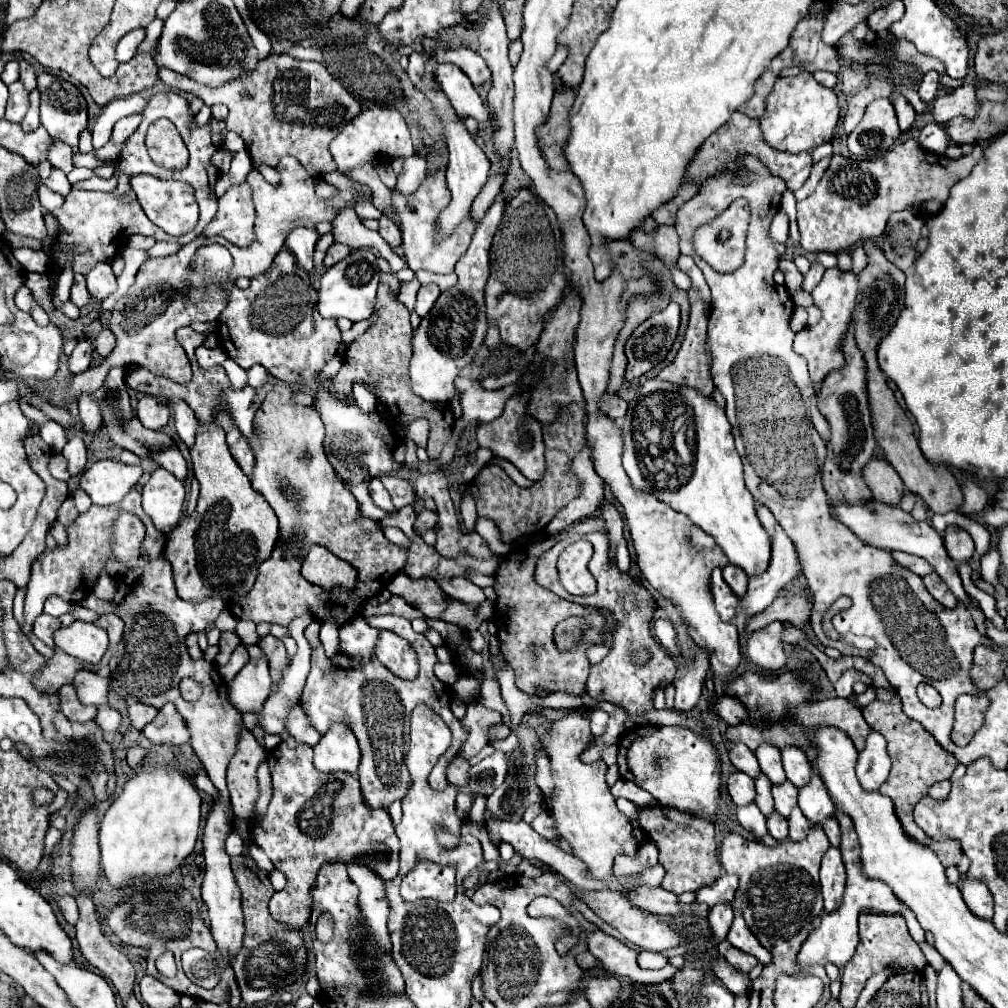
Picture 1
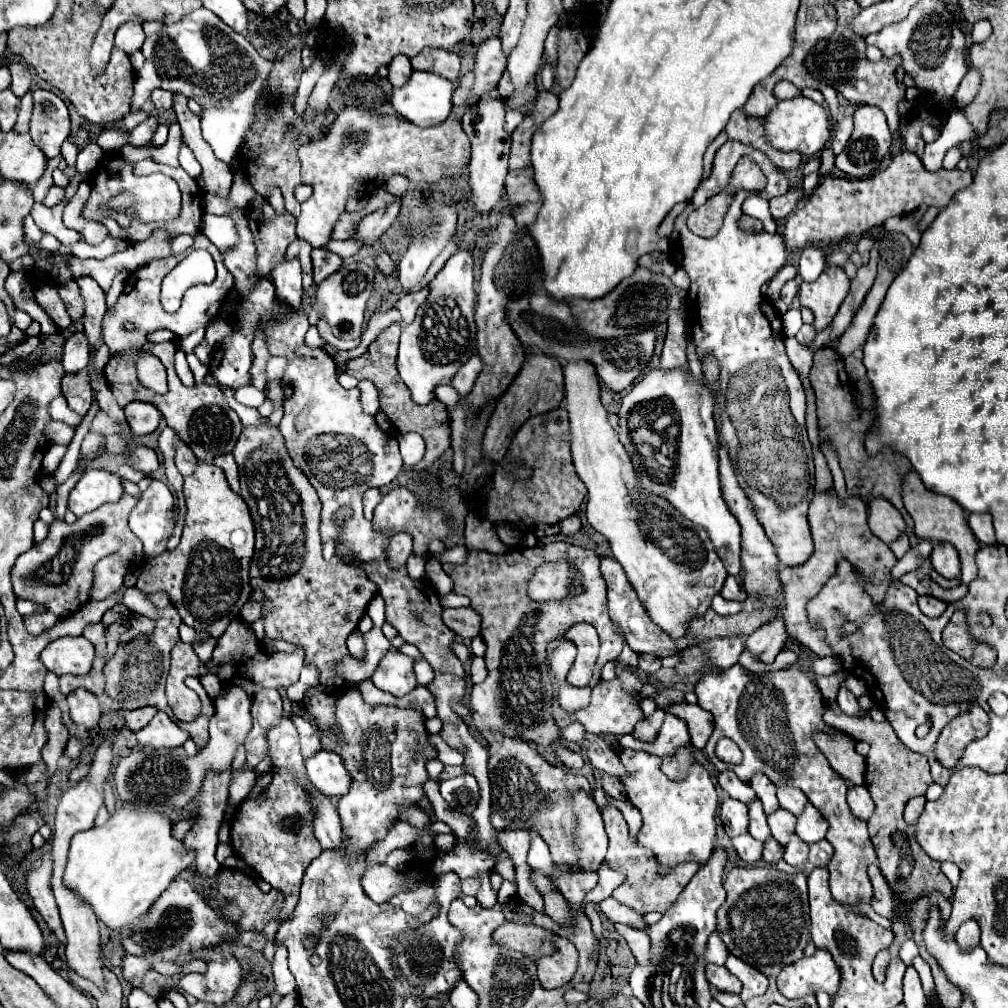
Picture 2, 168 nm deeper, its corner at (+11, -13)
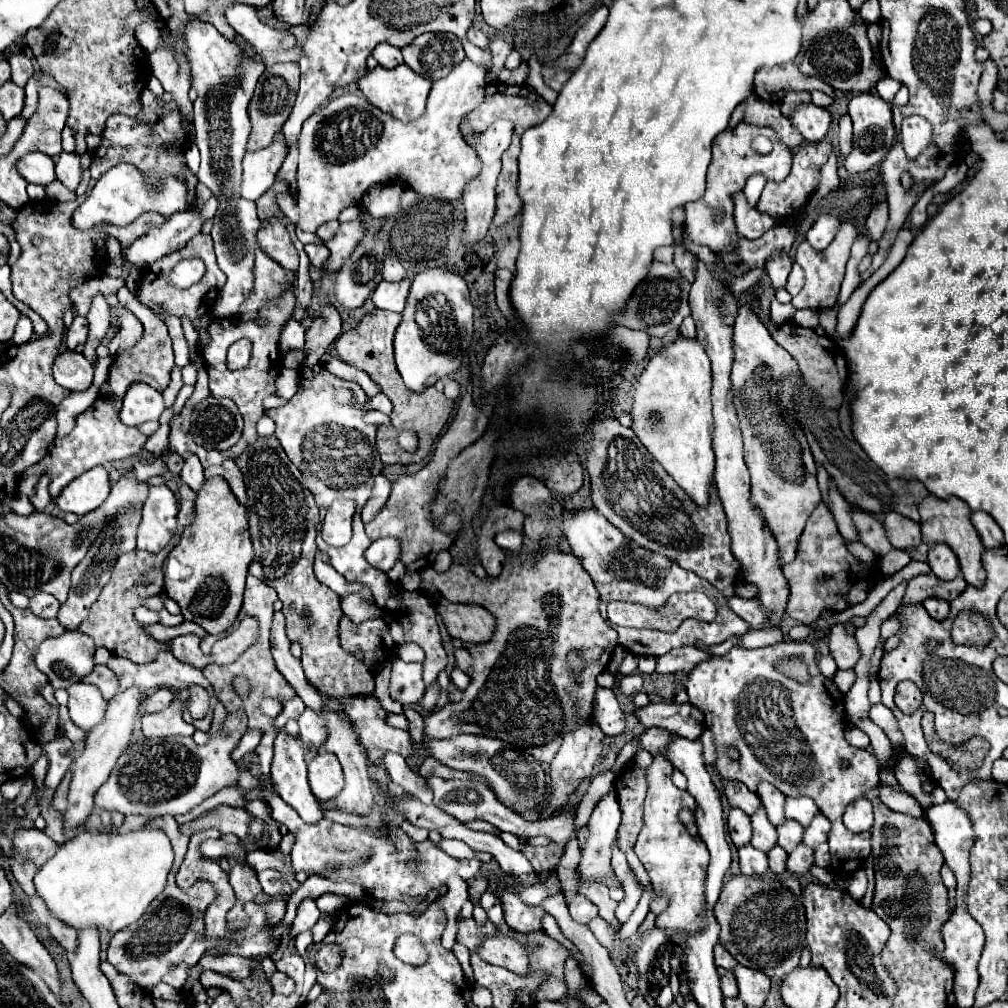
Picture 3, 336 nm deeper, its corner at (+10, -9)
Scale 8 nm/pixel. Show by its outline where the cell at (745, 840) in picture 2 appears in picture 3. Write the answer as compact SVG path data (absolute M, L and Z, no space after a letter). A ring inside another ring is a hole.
M745 845L739 849L739 865L741 865L741 873L751 877L763 877L769 871L767 855L757 851L753 845Z

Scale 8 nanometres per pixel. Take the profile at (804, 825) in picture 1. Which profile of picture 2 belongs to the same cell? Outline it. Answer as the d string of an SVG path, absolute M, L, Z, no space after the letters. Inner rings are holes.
M792 835L788 845L784 847L784 861L790 865L798 865L798 867L804 865L808 861L808 845L800 837Z

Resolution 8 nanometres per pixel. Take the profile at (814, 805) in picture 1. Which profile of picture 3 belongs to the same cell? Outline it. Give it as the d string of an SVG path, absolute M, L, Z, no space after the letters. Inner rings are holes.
M819 813L817 819L813 819L813 823L805 829L805 835L803 835L803 843L811 849L817 849L819 843L827 841L827 835L829 835L829 829L831 829L831 823L825 821L825 817Z

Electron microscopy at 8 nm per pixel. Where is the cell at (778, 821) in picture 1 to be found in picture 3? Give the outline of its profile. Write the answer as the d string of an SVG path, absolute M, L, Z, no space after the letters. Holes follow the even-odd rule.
M775 845L775 847L767 853L767 857L769 857L769 867L771 867L771 871L773 871L775 875L781 875L781 873L787 871L787 867L785 867L785 863L787 863L787 853L785 853L779 845Z

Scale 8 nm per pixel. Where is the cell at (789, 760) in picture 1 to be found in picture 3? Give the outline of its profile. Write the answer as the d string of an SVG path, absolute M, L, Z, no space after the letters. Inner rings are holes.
M787 797L787 803L785 803L785 817L787 819L793 819L797 823L801 823L803 827L809 827L809 823L813 821L813 817L817 815L817 805L813 803L813 799L809 797Z

